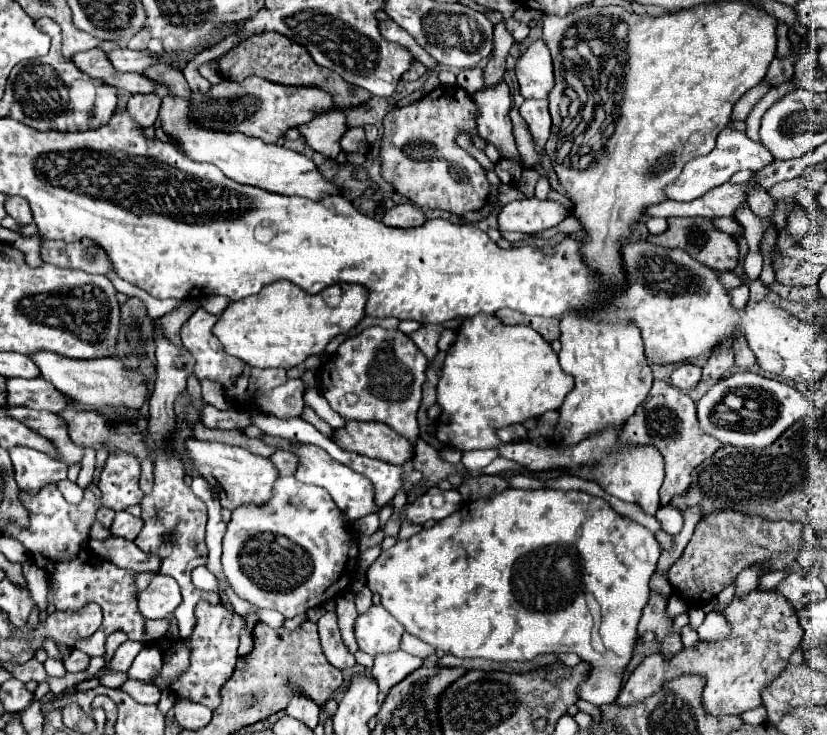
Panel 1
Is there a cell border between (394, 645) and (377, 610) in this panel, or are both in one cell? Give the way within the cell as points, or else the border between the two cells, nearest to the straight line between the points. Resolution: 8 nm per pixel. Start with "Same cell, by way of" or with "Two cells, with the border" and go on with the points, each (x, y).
Same cell, by way of (382, 635)

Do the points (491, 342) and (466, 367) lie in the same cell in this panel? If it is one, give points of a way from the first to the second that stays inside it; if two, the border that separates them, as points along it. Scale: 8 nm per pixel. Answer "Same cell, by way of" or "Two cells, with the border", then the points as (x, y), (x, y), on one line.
Same cell, by way of (476, 355)

